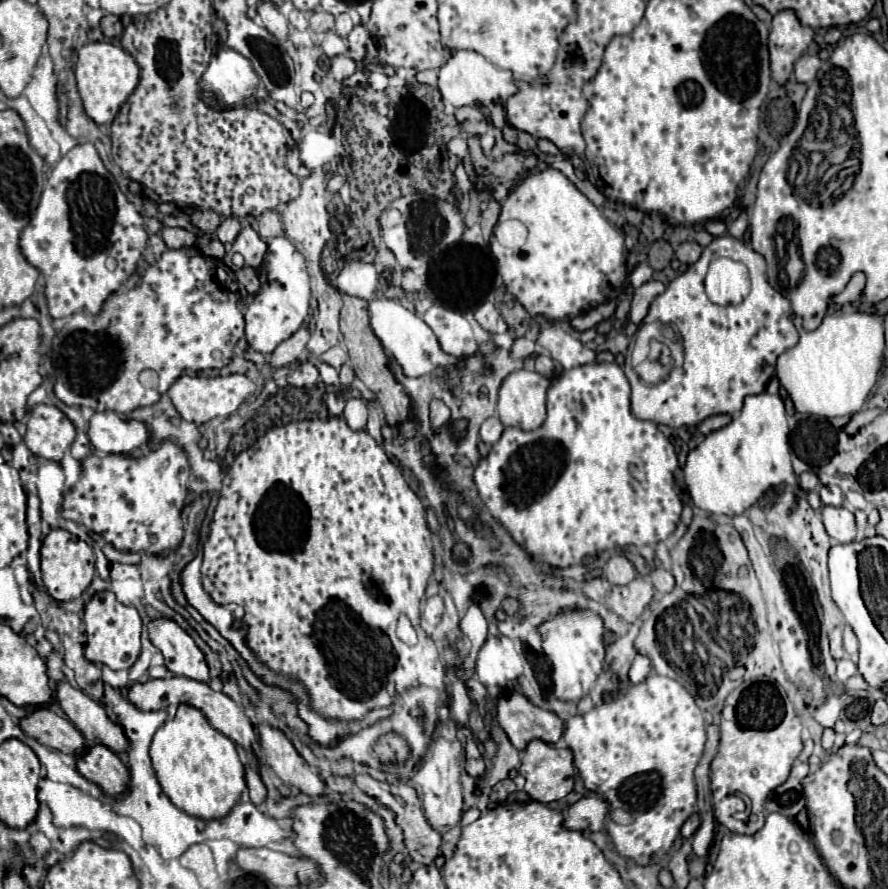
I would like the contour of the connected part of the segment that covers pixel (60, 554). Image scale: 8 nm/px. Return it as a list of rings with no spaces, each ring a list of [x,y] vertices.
[[[54,528],[54,530],[48,532],[48,536],[42,542],[40,566],[42,566],[42,582],[48,590],[48,594],[58,602],[74,600],[92,582],[92,576],[94,576],[94,550],[84,540],[70,534],[68,530]]]

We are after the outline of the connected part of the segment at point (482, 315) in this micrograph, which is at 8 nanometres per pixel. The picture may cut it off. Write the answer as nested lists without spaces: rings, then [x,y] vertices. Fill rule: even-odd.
[[[484,302],[482,306],[478,306],[474,312],[474,318],[490,334],[502,334],[508,330],[504,318],[500,316],[500,312],[496,310],[496,306],[492,302]]]

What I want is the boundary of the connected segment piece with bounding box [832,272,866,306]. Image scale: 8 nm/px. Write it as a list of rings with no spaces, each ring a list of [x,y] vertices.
[[[856,272],[856,274],[850,278],[848,286],[844,288],[844,292],[832,296],[832,302],[838,304],[838,306],[852,304],[852,302],[856,302],[856,300],[862,298],[862,290],[864,290],[864,286],[866,286],[866,276],[864,276],[862,272]]]

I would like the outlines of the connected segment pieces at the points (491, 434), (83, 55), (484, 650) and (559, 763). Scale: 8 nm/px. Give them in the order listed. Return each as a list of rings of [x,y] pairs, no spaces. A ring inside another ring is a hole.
[[[494,414],[492,418],[486,418],[484,424],[480,426],[480,438],[482,438],[486,444],[494,444],[494,442],[500,438],[502,430],[504,430],[504,426],[502,426],[500,418]]]
[[[106,40],[88,42],[78,50],[76,82],[78,82],[78,92],[82,96],[86,114],[96,124],[106,124],[114,120],[120,106],[138,86],[138,66],[128,52],[114,46],[112,42],[106,42]]]
[[[502,634],[488,636],[476,658],[478,680],[488,688],[506,688],[522,674],[522,656],[514,642]]]
[[[532,740],[526,746],[524,758],[522,758],[522,768],[520,774],[526,778],[524,790],[532,800],[538,802],[554,802],[562,800],[566,794],[572,792],[574,788],[574,764],[572,764],[572,752],[568,748],[556,748],[552,744],[546,744],[542,740]]]

